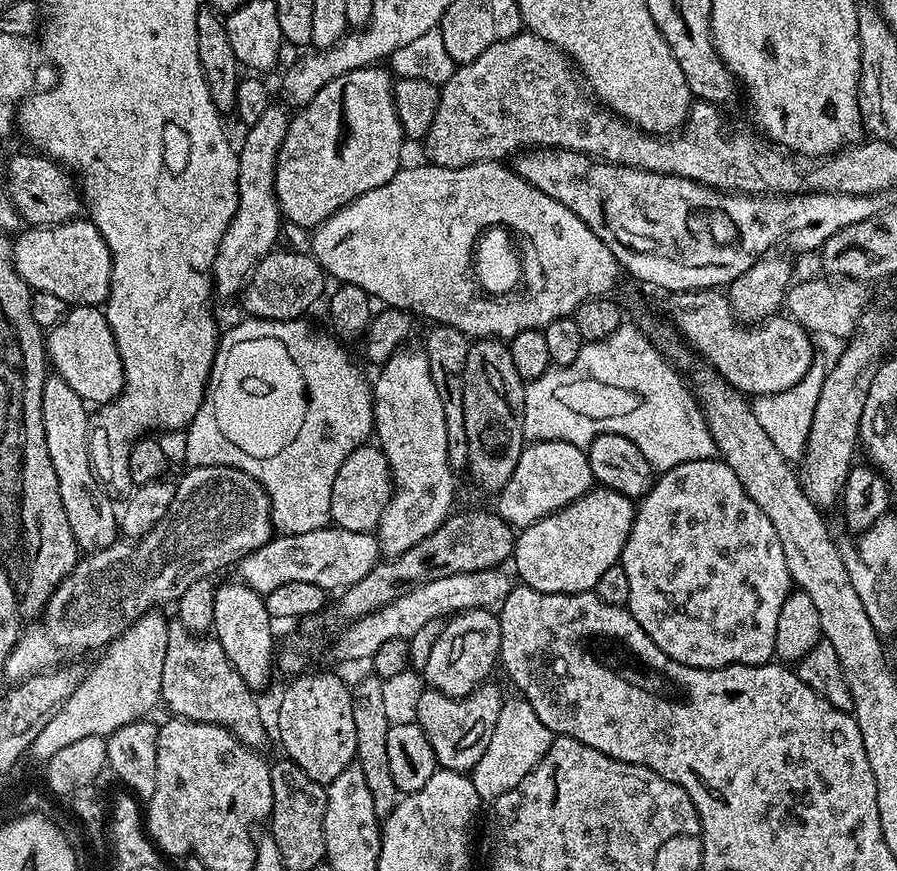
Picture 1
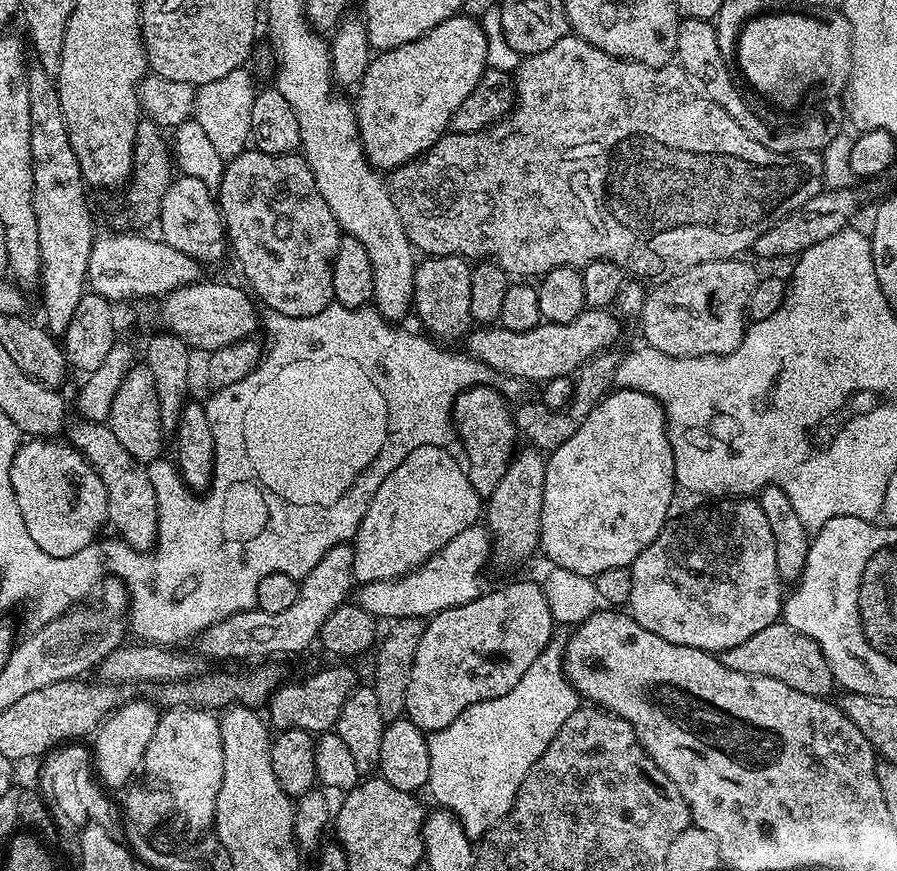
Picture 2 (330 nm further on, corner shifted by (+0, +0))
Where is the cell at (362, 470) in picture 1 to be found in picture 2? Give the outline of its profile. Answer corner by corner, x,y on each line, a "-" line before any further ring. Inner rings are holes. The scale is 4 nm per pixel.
418,446
392,471
390,478
378,486
354,537
352,575
359,585
396,580
412,572
425,564
435,552
442,550
450,538
458,538
462,530
481,519
482,497
476,493
474,486
470,486
465,465
459,459
456,461
450,453
448,448

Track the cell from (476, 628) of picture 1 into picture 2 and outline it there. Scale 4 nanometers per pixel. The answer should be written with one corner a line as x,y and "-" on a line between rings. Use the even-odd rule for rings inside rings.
532,446
515,453
502,482
486,498
486,527
492,533
494,547
491,559
504,568
512,568
532,555
537,555
542,526
542,490
546,490
545,453

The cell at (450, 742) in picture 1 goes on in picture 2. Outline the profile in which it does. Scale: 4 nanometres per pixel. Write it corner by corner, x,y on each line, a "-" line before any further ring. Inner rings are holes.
516,580
513,584
504,584
501,588
494,589
493,592
485,591
478,599
466,602
462,606
442,610
437,616
431,617
425,623
422,642
418,642
418,654
414,654
414,670
410,670
410,686
406,686
404,710
407,719
417,724
424,733
431,734
450,726
450,722
454,722
454,718
458,718
458,714
462,714
462,710
466,710
483,700
498,698
502,694
510,694
510,690
514,690
514,686
518,686
522,674
526,674
526,670
530,670
534,658
538,658
538,654
542,654
542,650
546,650
546,646
553,643
552,628
554,629
554,621
550,606
546,602
546,594
543,587
537,581
535,584
532,580

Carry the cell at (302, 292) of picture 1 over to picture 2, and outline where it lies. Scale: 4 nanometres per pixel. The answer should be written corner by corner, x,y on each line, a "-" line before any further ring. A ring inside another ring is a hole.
268,86
265,92
257,91
253,98
253,109
250,111
251,143
256,143
256,148
260,152
251,152
245,150
240,156
233,158
226,164
224,176
221,178
218,189
218,207
226,229
226,240
230,245
230,252
236,255
236,260
240,263
240,268
244,271
244,276
248,279
247,287
251,295
269,312
286,314
290,318
306,318
326,310
329,304
333,303
332,295
334,294
334,278
332,277
332,263
338,254
340,245
341,230
334,214
330,214
330,206
326,206
326,198
318,194
318,186
314,182
314,174
310,166
305,162
303,155
284,156
287,152
297,151
300,148
300,127
298,126
298,114
294,114
294,106
282,98
282,94
274,86

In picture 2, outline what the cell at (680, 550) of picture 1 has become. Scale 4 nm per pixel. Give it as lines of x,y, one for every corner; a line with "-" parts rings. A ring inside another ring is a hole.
724,498
719,501
717,508
700,508
697,512
692,512
689,516
680,516
669,519
663,530
638,554
638,558
631,564
632,581
630,582
630,598
626,605
627,611
650,634
658,634
658,638
666,638
666,642
677,644
678,646
690,646
703,652
719,654
730,650
734,646
739,646
741,642
746,642
746,638
758,634
758,630
766,630
766,626
777,623
782,616
782,605
786,595
782,587
782,581
778,574
778,558
774,554
774,533
770,530
770,518
762,514
762,506
756,498

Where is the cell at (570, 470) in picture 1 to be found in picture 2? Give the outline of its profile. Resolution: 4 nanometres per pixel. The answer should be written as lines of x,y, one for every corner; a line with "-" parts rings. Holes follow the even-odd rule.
480,384
476,388
468,388
458,398
452,407
454,432
458,444
464,447
463,459
466,461
466,471
470,478
470,486
482,498
494,494
494,486
502,482
502,474
506,474
512,462
512,432
514,433
514,416
504,409
504,400
495,392
495,387

